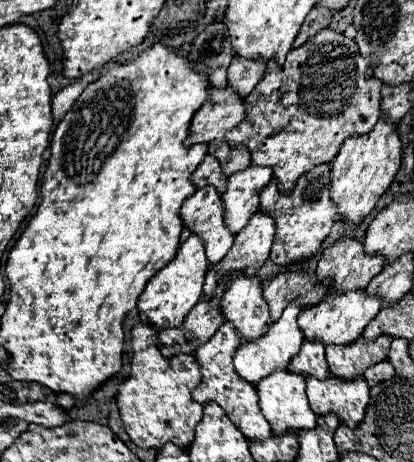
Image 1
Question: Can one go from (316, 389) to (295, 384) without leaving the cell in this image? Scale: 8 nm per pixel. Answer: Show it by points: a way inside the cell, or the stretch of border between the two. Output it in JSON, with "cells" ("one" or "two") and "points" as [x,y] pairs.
{"cells":"two","points":[[306,377],[306,393],[309,399],[309,404],[311,405],[313,412],[315,412],[315,414],[318,415]]}

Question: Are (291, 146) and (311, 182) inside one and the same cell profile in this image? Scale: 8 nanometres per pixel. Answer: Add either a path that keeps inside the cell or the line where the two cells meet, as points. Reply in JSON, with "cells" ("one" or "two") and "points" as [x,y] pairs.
{"cells":"two","points":[[273,177],[277,179],[278,189],[281,189],[281,192],[291,192],[295,187],[296,181],[304,173],[309,172],[316,165],[331,163]]}

